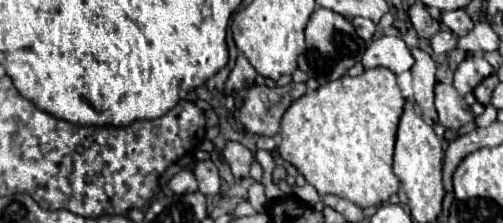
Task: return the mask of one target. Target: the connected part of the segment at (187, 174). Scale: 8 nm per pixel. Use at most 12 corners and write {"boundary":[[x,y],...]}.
{"boundary":[[183,168],[169,180],[175,194],[197,192],[193,170]]}

